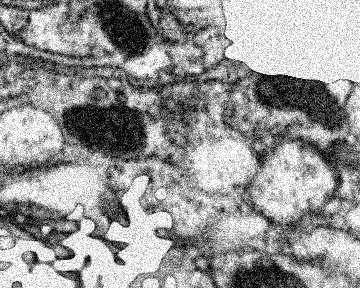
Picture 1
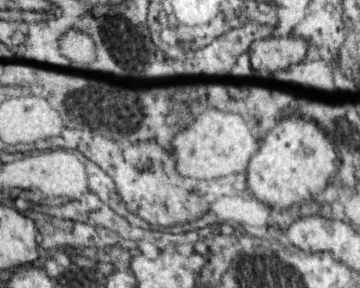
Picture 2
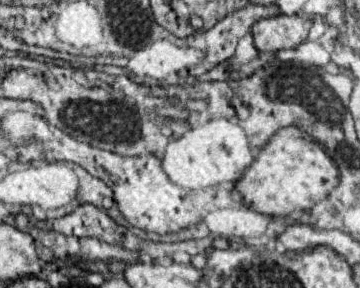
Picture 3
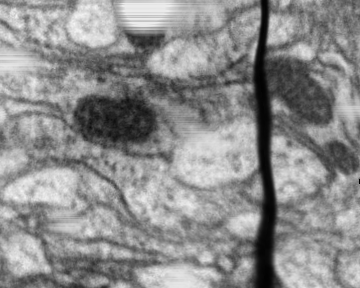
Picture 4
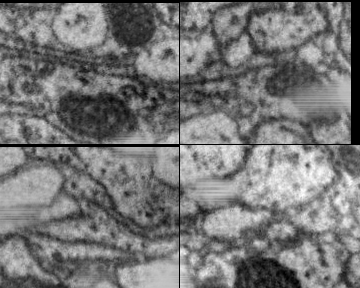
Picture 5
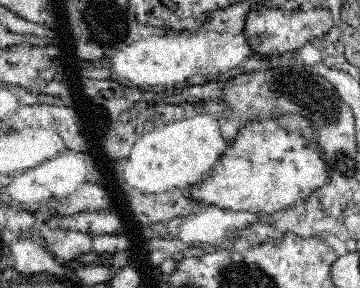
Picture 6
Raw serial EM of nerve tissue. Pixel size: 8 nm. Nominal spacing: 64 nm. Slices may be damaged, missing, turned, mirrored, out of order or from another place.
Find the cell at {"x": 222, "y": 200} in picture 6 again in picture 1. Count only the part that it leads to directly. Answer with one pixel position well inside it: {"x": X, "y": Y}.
{"x": 295, "y": 180}

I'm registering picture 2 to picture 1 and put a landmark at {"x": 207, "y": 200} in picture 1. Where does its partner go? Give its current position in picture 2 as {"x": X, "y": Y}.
{"x": 207, "y": 189}

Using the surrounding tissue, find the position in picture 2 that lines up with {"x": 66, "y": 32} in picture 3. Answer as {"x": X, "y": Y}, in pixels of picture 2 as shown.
{"x": 65, "y": 48}

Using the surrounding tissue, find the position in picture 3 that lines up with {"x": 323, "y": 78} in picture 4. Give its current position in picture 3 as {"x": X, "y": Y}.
{"x": 339, "y": 80}

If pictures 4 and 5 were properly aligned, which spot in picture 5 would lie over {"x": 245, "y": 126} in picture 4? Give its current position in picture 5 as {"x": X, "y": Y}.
{"x": 216, "y": 124}

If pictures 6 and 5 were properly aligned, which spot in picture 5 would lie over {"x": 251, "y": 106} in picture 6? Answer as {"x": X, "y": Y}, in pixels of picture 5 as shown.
{"x": 263, "y": 102}

